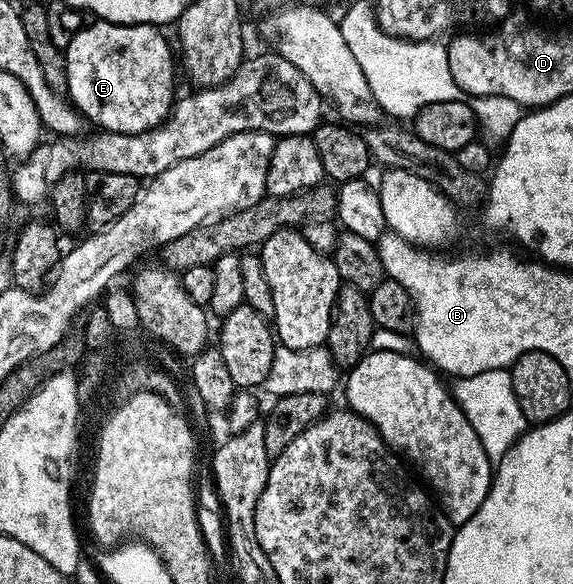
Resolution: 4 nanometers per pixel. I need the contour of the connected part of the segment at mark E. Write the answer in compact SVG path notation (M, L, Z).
M97 19L79 30L71 40L70 45L63 50L65 66L67 67L67 83L69 84L68 96L88 120L90 117L97 124L96 128L98 130L107 133L142 133L148 129L154 129L169 116L169 111L175 104L175 96L173 97L173 57L175 61L175 53L174 50L173 53L169 50L169 41L161 33L164 32L156 25L116 25L110 21Z

